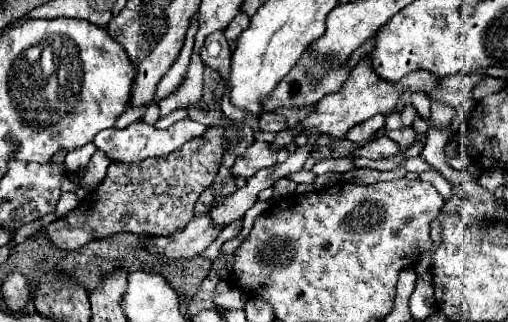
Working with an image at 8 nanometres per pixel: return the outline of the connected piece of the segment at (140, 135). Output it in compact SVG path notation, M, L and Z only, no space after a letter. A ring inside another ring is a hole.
M190 117L170 125L168 129L156 129L152 125L146 125L144 121L138 121L138 123L132 123L124 129L104 129L96 135L94 139L94 145L104 151L108 155L110 161L120 161L120 163L140 163L148 157L160 157L160 155L168 155L172 151L176 151L180 145L184 145L186 141L194 139L194 137L200 137L204 135L204 131L208 129L208 125L202 125L202 123L196 123L192 121Z

